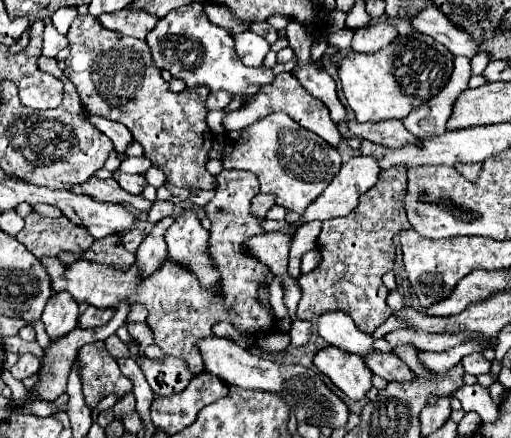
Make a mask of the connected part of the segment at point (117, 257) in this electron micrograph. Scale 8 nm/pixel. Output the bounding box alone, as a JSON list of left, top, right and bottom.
[57,236,135,270]

